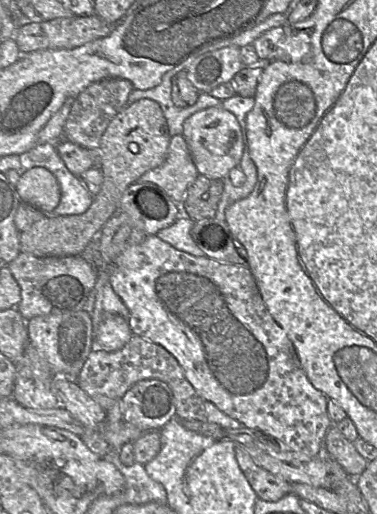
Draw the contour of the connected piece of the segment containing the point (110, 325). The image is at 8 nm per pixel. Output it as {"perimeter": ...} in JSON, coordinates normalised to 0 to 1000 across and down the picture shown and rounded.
{"perimeter":[[[286,613],[247,644],[247,681],[313,683],[345,663],[350,654],[337,621],[321,613]]]}

